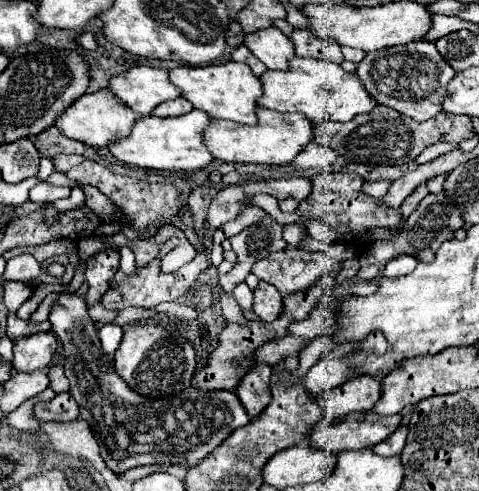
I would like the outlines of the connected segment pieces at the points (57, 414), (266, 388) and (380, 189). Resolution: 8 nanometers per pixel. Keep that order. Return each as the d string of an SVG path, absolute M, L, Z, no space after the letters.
M64 392L56 394L50 402L38 402L34 406L34 414L38 420L76 420L80 416L76 400Z
M256 364L238 384L236 396L240 398L250 418L256 418L270 402L270 374L272 374L270 364L266 364L266 368L262 368L262 364Z
M382 180L382 182L366 182L362 190L364 190L366 194L374 196L374 198L382 198L384 192L388 192L390 184L392 184L392 182L388 182L388 180Z

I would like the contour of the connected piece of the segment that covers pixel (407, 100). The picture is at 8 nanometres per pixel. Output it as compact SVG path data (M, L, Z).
M420 40L416 44L406 44L404 48L382 48L380 52L368 52L358 64L356 74L378 104L394 108L418 122L426 122L442 112L442 102L448 94L446 88L456 76L456 70L440 56L434 42Z

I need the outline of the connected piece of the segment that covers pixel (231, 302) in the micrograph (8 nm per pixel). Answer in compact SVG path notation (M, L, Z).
M218 288L218 292L220 292L222 312L224 312L224 316L226 316L230 322L250 322L248 318L244 318L242 308L238 306L238 302L236 302L232 296L226 296L226 294L222 292L222 288Z

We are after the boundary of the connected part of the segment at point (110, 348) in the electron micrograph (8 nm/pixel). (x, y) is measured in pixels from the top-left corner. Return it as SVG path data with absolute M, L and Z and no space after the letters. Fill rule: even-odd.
M106 324L98 334L100 334L100 340L102 340L104 352L114 354L116 348L120 346L120 342L122 342L122 328L114 326L114 324Z

